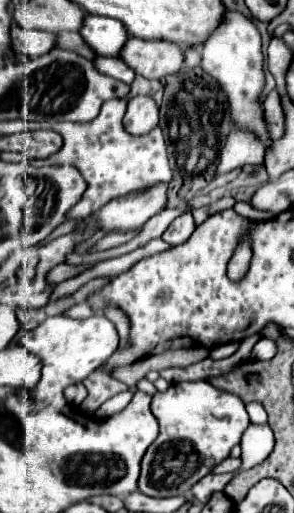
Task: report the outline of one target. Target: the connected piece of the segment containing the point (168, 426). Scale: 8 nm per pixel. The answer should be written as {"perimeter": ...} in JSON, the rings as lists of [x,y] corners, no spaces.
{"perimeter":[[[184,381],[152,397],[152,413],[158,419],[160,435],[142,459],[138,487],[150,497],[176,497],[188,493],[202,477],[222,463],[250,425],[244,403],[238,395],[220,391],[208,381]]]}

